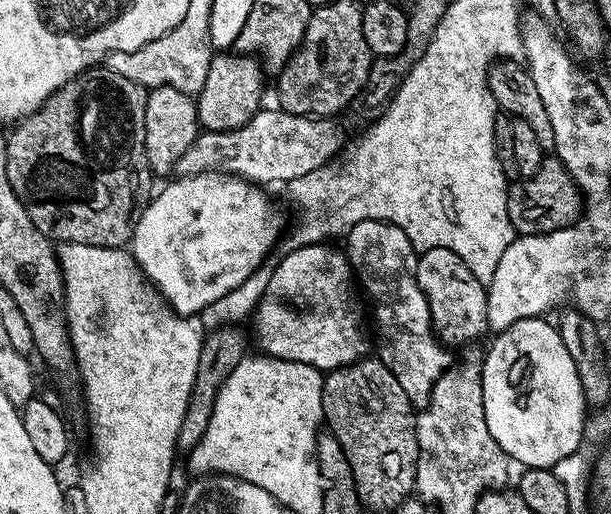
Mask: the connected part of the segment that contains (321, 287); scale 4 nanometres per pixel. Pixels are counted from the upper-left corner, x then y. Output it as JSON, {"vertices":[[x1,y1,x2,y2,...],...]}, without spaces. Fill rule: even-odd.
{"vertices":[[313,244,311,246,303,246,294,252,283,255,277,261,274,272,270,276,270,284,266,288,266,292,262,296,262,300,256,305,254,311,254,319,256,318,256,342,265,350,263,353,269,359,275,360,281,358,287,362,301,362,302,364,310,364,321,372,336,370,340,366,348,366,352,362,357,362,359,358,365,357,370,350,370,342,364,339,364,326,360,323,360,310,356,307,356,290,358,294,358,286,354,281,354,271,352,265,348,263,345,251,343,249,335,250,332,244]]}

